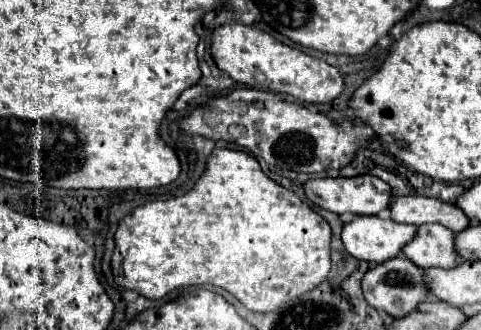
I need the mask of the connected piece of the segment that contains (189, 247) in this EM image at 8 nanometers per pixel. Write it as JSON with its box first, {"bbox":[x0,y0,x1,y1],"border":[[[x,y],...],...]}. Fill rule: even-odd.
{"bbox":[111,149,331,313],"border":[[[213,149],[213,153],[207,159],[207,171],[203,173],[203,177],[197,181],[195,189],[181,195],[181,197],[173,197],[167,201],[151,201],[145,203],[137,209],[133,209],[129,215],[125,215],[119,223],[119,229],[115,233],[115,253],[111,259],[111,269],[113,269],[113,277],[117,281],[117,285],[125,287],[125,289],[133,289],[139,295],[147,297],[147,299],[163,299],[165,295],[179,291],[183,287],[193,287],[193,285],[217,285],[221,289],[227,289],[231,295],[239,297],[239,301],[255,311],[255,313],[269,313],[275,311],[279,307],[283,307],[287,301],[301,297],[303,293],[313,291],[315,287],[319,287],[325,279],[327,273],[331,271],[331,227],[329,223],[315,213],[305,201],[301,201],[293,191],[281,187],[279,183],[275,183],[273,179],[269,179],[261,167],[259,161],[243,151],[233,151],[233,149]]]}

